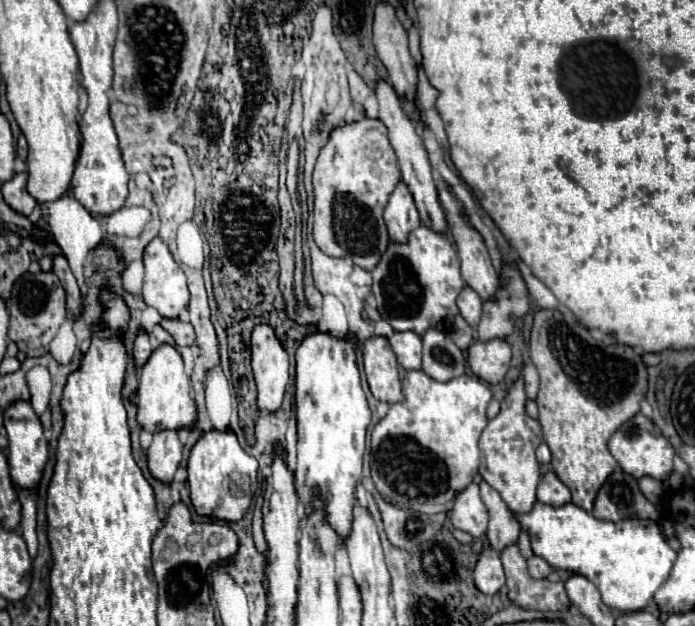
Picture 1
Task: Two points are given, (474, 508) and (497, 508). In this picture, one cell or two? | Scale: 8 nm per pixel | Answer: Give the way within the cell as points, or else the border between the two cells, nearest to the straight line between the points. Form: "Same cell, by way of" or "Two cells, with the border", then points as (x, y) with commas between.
Two cells, with the border (479, 485), (480, 497), (482, 498), (484, 505), (486, 505), (486, 507), (488, 508), (489, 513), (489, 525), (486, 534)

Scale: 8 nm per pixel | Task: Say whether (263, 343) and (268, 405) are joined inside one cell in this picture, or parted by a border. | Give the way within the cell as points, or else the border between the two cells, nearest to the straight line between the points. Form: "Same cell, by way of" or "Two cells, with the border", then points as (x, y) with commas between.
Same cell, by way of (270, 374)

